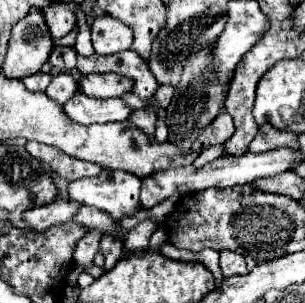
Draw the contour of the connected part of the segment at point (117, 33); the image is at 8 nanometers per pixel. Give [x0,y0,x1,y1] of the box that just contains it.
[92,16,132,56]

